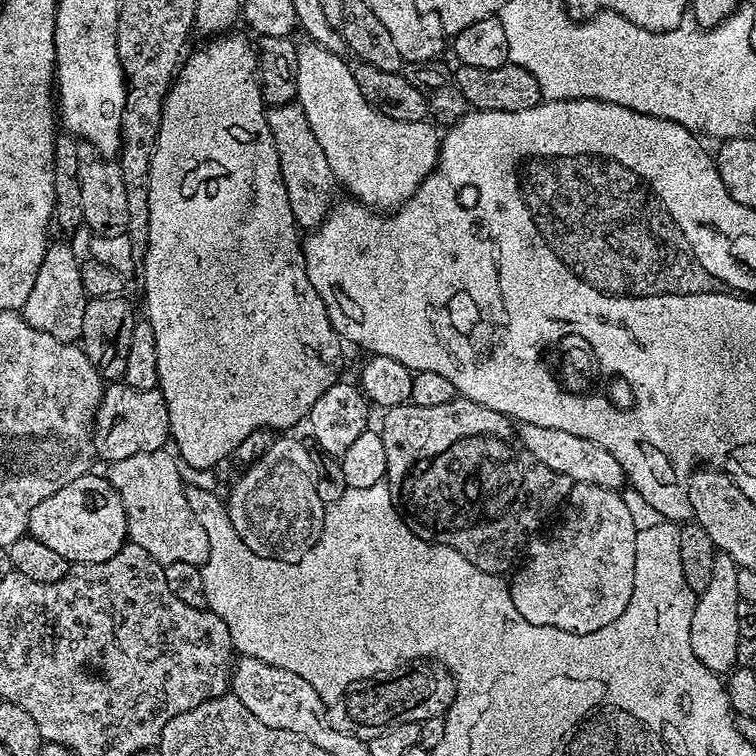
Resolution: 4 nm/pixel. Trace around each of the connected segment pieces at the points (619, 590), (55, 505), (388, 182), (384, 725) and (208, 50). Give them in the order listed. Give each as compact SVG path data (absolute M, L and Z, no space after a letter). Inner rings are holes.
M573 483L559 516L560 521L549 532L541 531L528 541L526 555L519 561L520 569L518 564L511 573L512 601L518 614L522 614L526 622L534 622L534 626L554 626L574 634L590 634L602 630L602 626L610 626L610 622L630 606L630 594L634 594L637 530L621 493L615 488L593 484Z
M89 474L74 478L70 486L62 486L62 490L38 502L38 506L30 510L27 535L62 554L62 558L72 564L106 562L106 558L114 558L128 540L126 510L122 498L118 498L118 490L110 486L107 478Z
M311 42L301 43L298 56L298 90L295 103L302 106L318 146L330 162L330 170L341 185L348 187L347 195L373 210L395 210L406 203L420 189L420 184L436 169L440 158L441 133L431 128L427 119L420 121L396 121L385 116L363 97L355 81L353 65L347 64L339 53L326 50Z
M414 660L383 676L354 682L340 700L328 705L328 717L342 734L367 742L395 724L420 724L443 717L455 697L456 683L444 665L434 660Z
M221 34L215 38L209 39L202 48L198 49L192 57L189 55L187 59L181 63L172 82L172 89L168 91L168 96L164 100L164 109L162 110L162 122L158 130L158 138L154 146L154 154L150 162L150 174L148 175L148 209L150 210L150 234L148 235L148 245L146 246L146 262L145 262L145 292L142 295L144 308L148 311L146 321L153 327L155 349L157 350L158 360L158 380L159 390L166 398L166 410L170 414L170 440L174 445L175 451L178 453L179 459L185 465L189 464L192 468L212 468L215 464L223 462L227 456L231 457L236 451L236 447L242 442L246 442L246 438L250 438L250 434L261 430L277 430L276 428L292 428L296 423L303 421L309 410L314 406L314 402L318 402L318 398L322 398L322 394L326 394L326 390L330 390L330 386L334 386L341 379L340 376L340 344L342 345L341 336L336 333L334 326L328 317L326 306L322 302L322 298L318 298L318 290L314 290L314 286L310 286L310 278L306 274L306 262L304 261L304 250L302 247L302 236L298 231L298 225L294 218L294 210L290 210L290 198L286 198L286 186L282 182L282 174L278 166L278 150L274 150L274 134L270 134L270 126L268 125L268 108L264 99L264 93L260 90L260 82L256 71L256 52L243 40L240 36L232 36L234 34Z

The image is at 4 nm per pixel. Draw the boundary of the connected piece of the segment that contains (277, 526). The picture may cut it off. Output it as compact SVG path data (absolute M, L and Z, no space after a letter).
M273 439L272 445L262 454L262 458L251 461L248 468L232 484L226 495L228 517L242 542L254 550L262 558L274 558L287 564L301 560L318 542L324 529L324 513L326 506L322 498L318 498L314 478L314 462L310 462L309 445L300 440Z

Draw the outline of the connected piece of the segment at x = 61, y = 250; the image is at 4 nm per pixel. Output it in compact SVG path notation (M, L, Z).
M49 243L38 278L34 278L34 290L30 290L30 298L26 298L22 309L24 321L34 326L34 330L42 330L42 334L58 338L58 342L75 344L82 334L82 318L86 314L88 301L75 250L68 244Z

